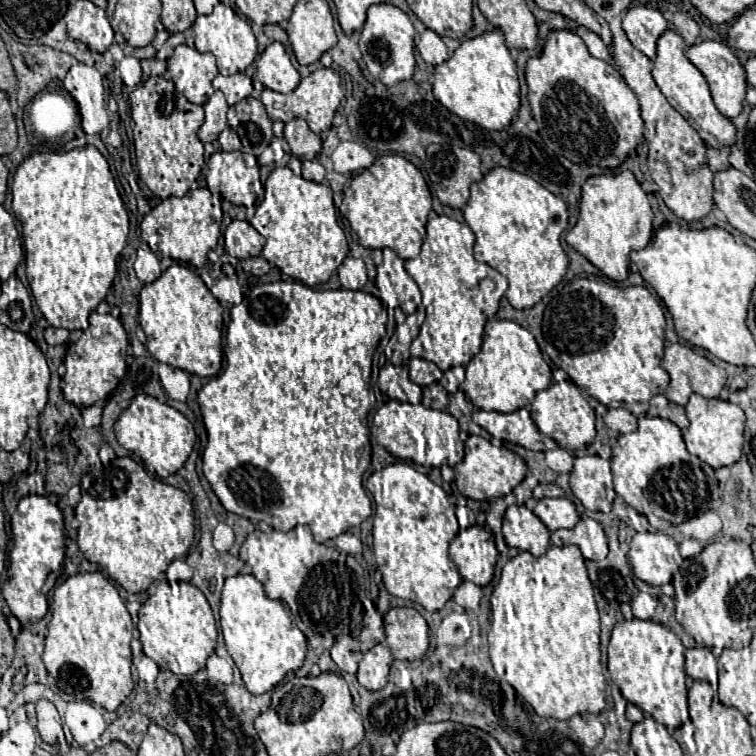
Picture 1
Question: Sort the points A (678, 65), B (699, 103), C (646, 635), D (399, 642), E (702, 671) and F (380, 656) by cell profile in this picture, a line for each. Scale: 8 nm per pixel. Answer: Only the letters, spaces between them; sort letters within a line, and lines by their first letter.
A B
C
D
E
F

